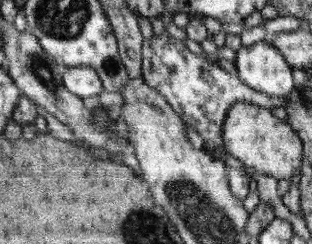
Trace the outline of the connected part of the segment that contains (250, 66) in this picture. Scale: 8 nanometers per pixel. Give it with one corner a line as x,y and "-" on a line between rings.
267,39
241,46
235,53
237,78
247,87
274,97
292,92
293,76
285,59

